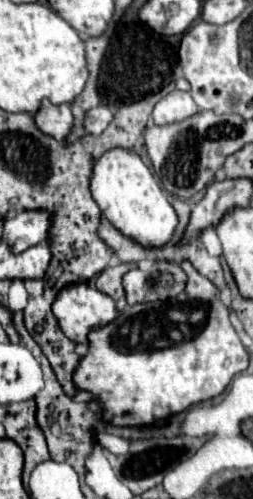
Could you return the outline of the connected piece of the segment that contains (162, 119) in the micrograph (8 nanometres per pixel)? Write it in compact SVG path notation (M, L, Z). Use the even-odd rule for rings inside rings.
M173 90L171 94L167 94L165 98L161 98L155 104L153 124L155 126L167 126L167 124L183 122L195 114L199 114L199 106L193 102L191 94L181 92L181 90Z

